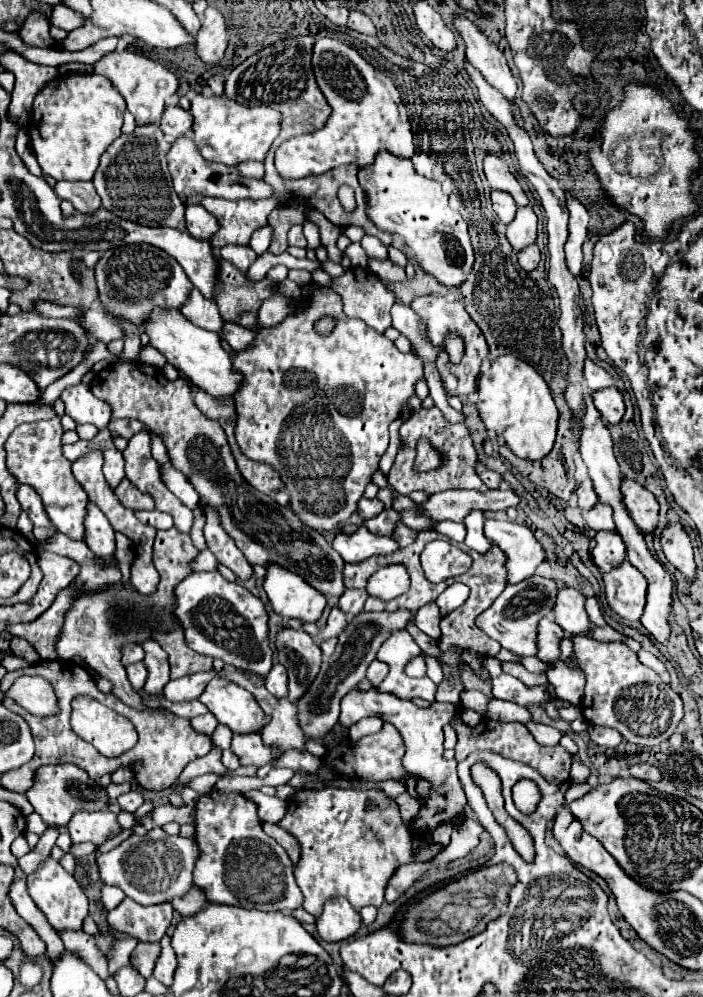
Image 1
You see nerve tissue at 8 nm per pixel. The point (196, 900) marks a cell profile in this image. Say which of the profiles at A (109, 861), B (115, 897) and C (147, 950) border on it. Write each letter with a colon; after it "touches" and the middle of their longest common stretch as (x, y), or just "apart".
A: touches (182, 895)
B: apart
C: apart

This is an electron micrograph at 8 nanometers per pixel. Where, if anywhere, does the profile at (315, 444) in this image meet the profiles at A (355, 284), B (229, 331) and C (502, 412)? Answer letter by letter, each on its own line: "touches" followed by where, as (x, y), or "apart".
A: touches (350, 317)
B: touches (248, 345)
C: apart

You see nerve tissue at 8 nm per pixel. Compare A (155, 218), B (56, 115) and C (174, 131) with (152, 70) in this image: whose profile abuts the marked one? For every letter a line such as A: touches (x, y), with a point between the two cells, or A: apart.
A: touches (148, 123)
B: touches (114, 86)
C: touches (161, 114)

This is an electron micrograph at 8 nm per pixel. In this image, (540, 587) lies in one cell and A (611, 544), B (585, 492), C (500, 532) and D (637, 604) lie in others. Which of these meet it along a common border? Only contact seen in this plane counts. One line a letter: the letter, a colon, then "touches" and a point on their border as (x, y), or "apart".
A: apart
B: apart
C: touches (522, 579)
D: apart

